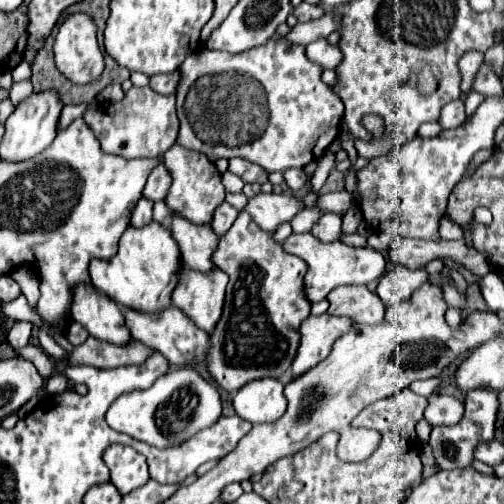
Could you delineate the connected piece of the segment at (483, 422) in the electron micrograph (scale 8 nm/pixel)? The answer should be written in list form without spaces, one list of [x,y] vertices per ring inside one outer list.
[[[474,388],[466,394],[466,412],[464,418],[454,426],[434,426],[430,434],[430,446],[434,450],[434,458],[442,470],[452,468],[466,468],[472,462],[474,446],[482,440],[492,440],[494,436],[494,424],[496,424],[496,412],[498,412],[498,392],[488,392],[486,388]]]

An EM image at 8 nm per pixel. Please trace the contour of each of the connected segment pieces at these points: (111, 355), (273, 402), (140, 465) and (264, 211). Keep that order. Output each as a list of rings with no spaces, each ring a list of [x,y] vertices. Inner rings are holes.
[[[90,336],[84,344],[74,348],[74,352],[70,354],[70,364],[88,364],[94,368],[120,368],[142,364],[152,354],[156,354],[156,350],[140,344],[138,340],[130,340],[128,344],[110,344]]]
[[[260,378],[260,380],[252,380],[246,386],[242,386],[236,396],[234,396],[234,410],[240,418],[252,422],[252,424],[260,424],[260,422],[274,422],[278,420],[284,412],[286,412],[286,398],[282,394],[284,384],[276,378]]]
[[[110,445],[103,454],[103,460],[110,468],[110,482],[118,488],[122,496],[148,482],[146,460],[130,446]]]
[[[308,192],[306,196],[286,196],[286,194],[258,194],[248,200],[246,210],[252,220],[264,228],[264,232],[274,232],[280,224],[294,220],[294,216],[306,208],[312,208],[316,194]]]

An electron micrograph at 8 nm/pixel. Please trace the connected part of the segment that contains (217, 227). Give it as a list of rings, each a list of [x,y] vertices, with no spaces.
[[[228,202],[220,204],[220,206],[216,208],[214,220],[212,220],[212,230],[216,232],[216,236],[224,236],[224,234],[230,230],[230,226],[234,224],[236,216],[238,216],[238,210],[236,210],[234,206],[230,206]]]

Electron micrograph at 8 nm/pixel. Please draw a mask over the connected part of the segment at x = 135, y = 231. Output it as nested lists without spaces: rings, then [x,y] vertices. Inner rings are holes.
[[[158,222],[146,224],[144,228],[128,226],[118,242],[118,252],[112,260],[92,260],[88,272],[92,284],[112,298],[116,304],[136,308],[142,312],[156,312],[170,306],[170,294],[178,282],[180,252],[172,234]]]

